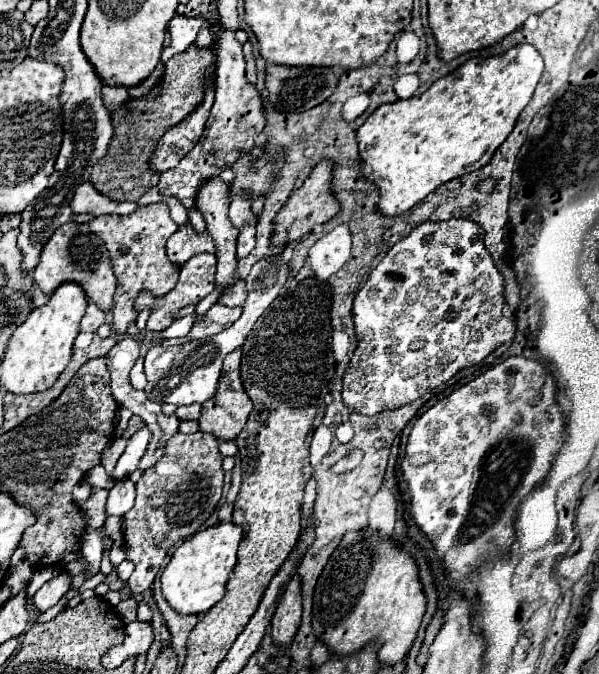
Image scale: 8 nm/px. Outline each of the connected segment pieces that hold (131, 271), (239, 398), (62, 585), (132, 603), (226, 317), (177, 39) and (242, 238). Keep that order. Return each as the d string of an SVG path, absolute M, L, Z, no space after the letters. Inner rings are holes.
M150 204L140 206L136 212L128 216L96 216L90 220L90 230L98 234L108 252L110 252L110 266L116 276L116 292L112 302L112 328L116 334L126 334L128 326L136 322L136 310L132 308L134 296L140 290L150 290L154 296L162 296L176 286L178 280L178 266L166 258L166 240L178 230L178 226L170 220L166 204Z
M236 348L234 352L230 352L224 358L218 390L210 400L206 400L206 404L202 404L202 414L200 414L200 420L198 420L200 430L214 434L218 440L234 440L240 434L240 430L246 426L248 414L252 412L252 400L248 398L248 394L242 386L242 380L240 380L240 358L242 358L240 348Z
M56 576L50 582L46 582L34 596L32 596L32 604L38 608L38 612L46 612L48 608L52 608L66 592L70 590L70 580L66 580L66 576Z
M128 598L128 600L122 600L118 606L116 606L116 612L122 616L122 620L128 624L136 618L136 600L134 598Z
M216 302L200 320L194 322L190 334L186 338L180 338L178 342L186 342L186 340L198 340L198 338L206 338L206 336L214 336L226 328L230 328L242 314L242 308L236 306L236 308L228 308L220 302Z
M176 14L168 26L168 30L172 34L172 44L168 48L164 48L162 60L168 62L174 54L186 50L188 44L192 44L196 40L196 34L198 34L202 24L206 24L204 18L190 18L184 14Z
M250 224L250 228L244 228L240 232L240 236L238 236L238 258L246 258L252 252L252 248L254 248L254 234L256 234L254 224Z

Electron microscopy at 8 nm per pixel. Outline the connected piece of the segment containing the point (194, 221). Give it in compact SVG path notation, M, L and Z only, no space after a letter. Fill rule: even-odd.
M190 208L190 210L188 210L188 218L190 218L192 228L194 228L198 234L204 234L204 232L206 232L206 222L204 222L202 214L200 214L196 208Z

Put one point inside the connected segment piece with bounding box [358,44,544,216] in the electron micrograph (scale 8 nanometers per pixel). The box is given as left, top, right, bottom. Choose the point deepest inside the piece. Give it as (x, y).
(409, 147)

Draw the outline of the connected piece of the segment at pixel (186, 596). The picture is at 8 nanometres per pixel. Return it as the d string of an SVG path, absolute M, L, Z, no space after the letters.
M218 522L188 538L174 554L162 572L162 594L178 614L208 612L226 594L226 584L238 562L238 546L242 542L242 528L234 522Z

